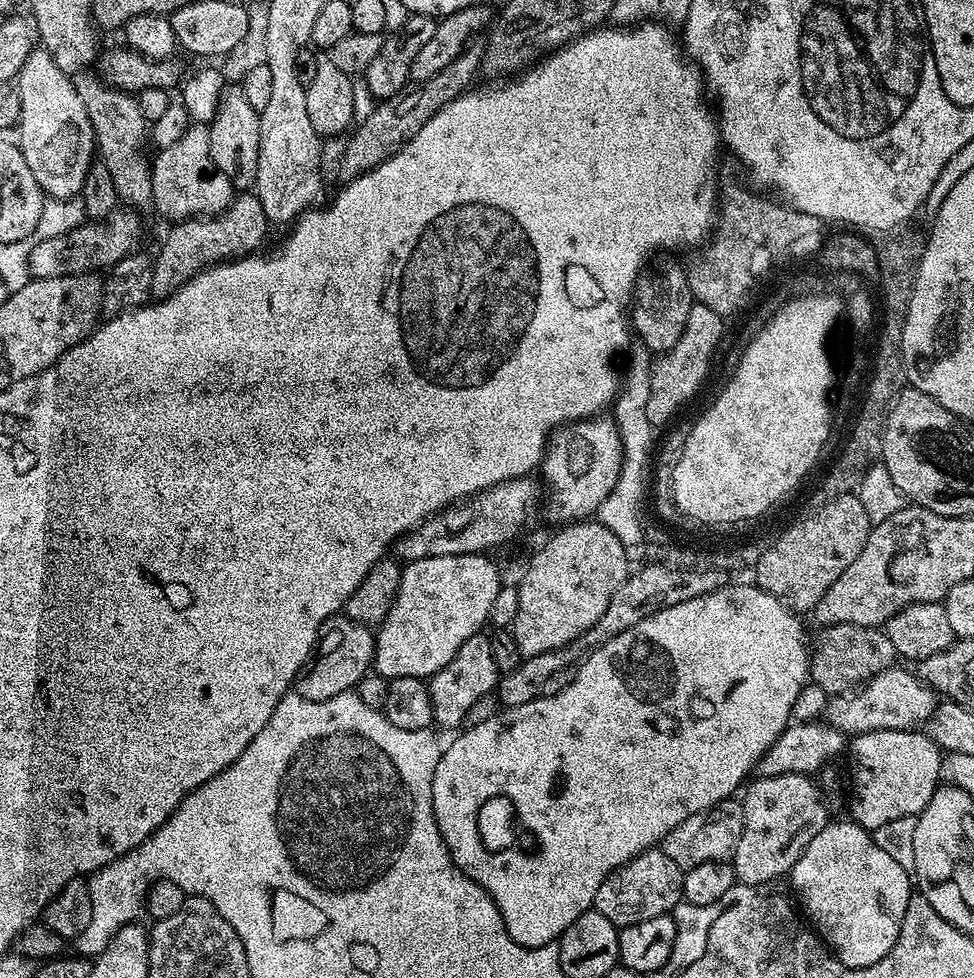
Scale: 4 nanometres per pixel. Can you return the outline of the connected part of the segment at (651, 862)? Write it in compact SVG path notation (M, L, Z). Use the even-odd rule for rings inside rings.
M659 847L647 848L630 862L614 869L602 886L598 886L594 911L606 914L606 918L610 918L610 922L614 922L619 929L634 922L646 922L646 918L669 915L681 903L684 874L685 869L670 862Z

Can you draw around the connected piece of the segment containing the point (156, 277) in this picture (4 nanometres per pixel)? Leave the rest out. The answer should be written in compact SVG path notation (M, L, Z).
M240 194L224 212L197 214L190 220L182 220L171 225L160 244L160 253L155 253L152 261L152 296L167 298L179 288L186 286L190 278L221 261L240 260L251 256L268 236L270 222L262 202L255 194Z

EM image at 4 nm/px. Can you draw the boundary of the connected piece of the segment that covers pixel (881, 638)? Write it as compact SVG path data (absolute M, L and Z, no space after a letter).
M829 624L817 638L810 652L811 683L822 686L829 694L844 694L865 684L871 676L893 667L898 657L894 642L890 642L883 627L854 626L853 624Z

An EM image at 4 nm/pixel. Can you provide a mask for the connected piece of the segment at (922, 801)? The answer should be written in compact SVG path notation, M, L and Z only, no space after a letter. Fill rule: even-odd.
M878 730L877 732L863 732L860 736L851 737L850 752L852 748L852 792L856 797L852 800L852 816L851 819L857 824L861 824L863 828L869 830L876 829L903 816L919 816L920 811L926 806L926 802L930 802L930 798L934 794L934 790L941 783L940 779L940 761L942 759L942 749L932 741L923 731L909 730Z

